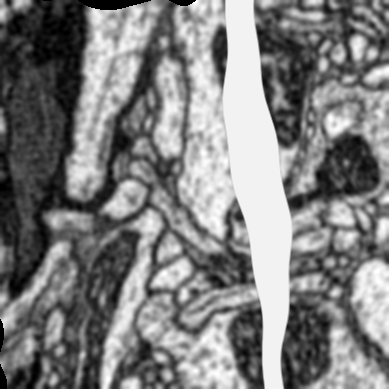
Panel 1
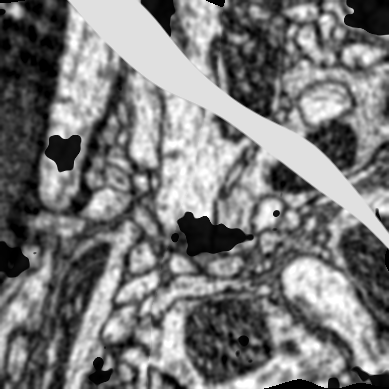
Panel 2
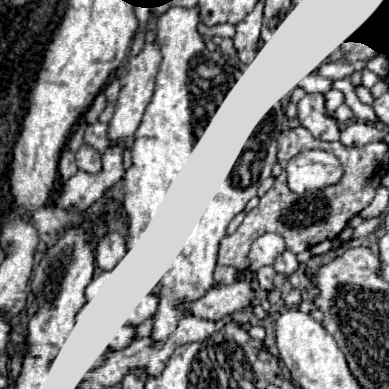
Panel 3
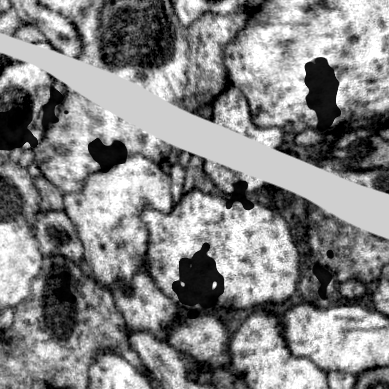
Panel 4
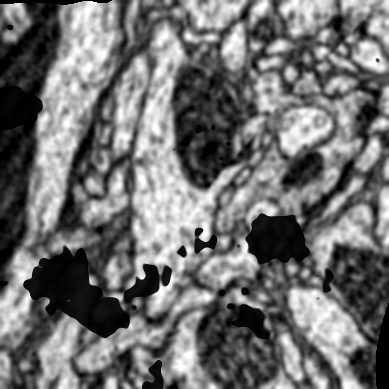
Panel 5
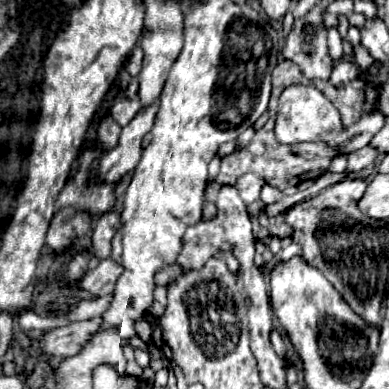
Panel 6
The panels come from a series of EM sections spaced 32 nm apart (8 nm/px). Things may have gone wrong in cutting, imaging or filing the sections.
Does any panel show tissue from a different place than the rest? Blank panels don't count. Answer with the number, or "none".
4

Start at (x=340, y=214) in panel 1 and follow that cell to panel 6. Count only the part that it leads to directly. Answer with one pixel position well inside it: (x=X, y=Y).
(x=249, y=188)

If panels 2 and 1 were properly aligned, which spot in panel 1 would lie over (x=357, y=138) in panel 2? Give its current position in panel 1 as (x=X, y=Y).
(x=368, y=150)

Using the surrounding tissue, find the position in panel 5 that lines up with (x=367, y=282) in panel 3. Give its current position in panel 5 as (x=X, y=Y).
(x=367, y=246)

